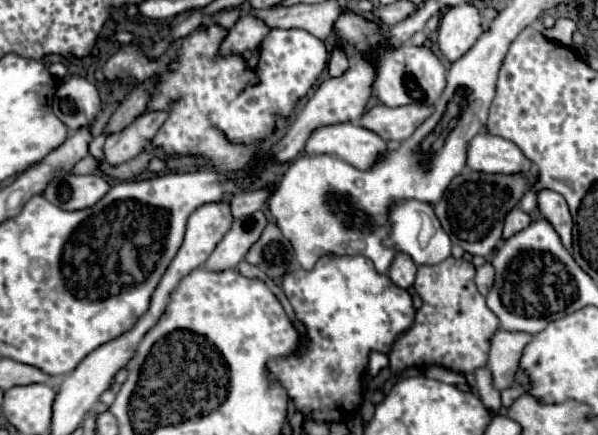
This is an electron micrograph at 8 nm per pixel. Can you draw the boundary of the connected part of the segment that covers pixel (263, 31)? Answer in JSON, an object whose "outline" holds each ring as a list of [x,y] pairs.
{"outline":[[[246,16],[236,22],[236,26],[228,32],[228,36],[222,40],[218,54],[220,56],[238,56],[244,54],[246,50],[254,50],[258,42],[270,32],[268,26],[262,22]]]}

